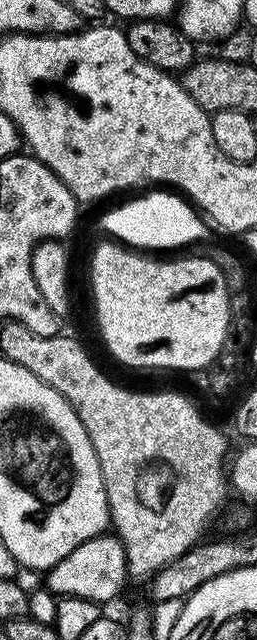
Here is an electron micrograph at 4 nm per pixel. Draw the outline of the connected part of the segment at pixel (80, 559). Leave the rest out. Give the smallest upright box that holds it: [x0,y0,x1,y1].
[44,535,128,603]

